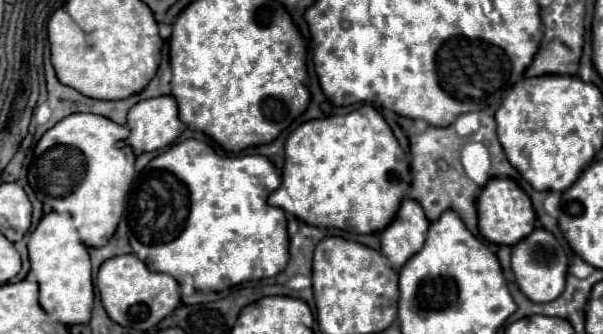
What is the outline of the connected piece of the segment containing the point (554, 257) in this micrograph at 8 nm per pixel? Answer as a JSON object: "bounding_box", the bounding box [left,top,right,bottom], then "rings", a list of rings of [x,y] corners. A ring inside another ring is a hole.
{"bounding_box":[512,228,568,302],"rings":[[[536,228],[530,236],[512,246],[512,272],[520,290],[534,302],[550,302],[562,294],[568,270],[568,258],[560,242],[546,228]]]}

